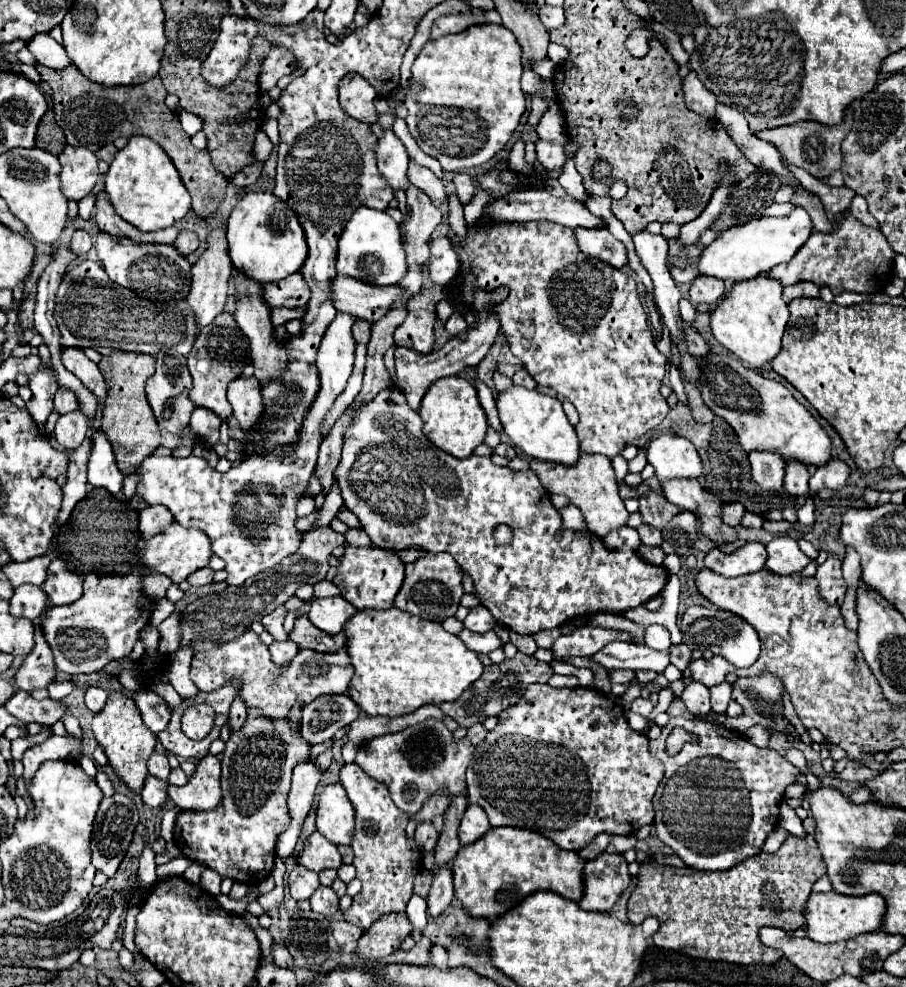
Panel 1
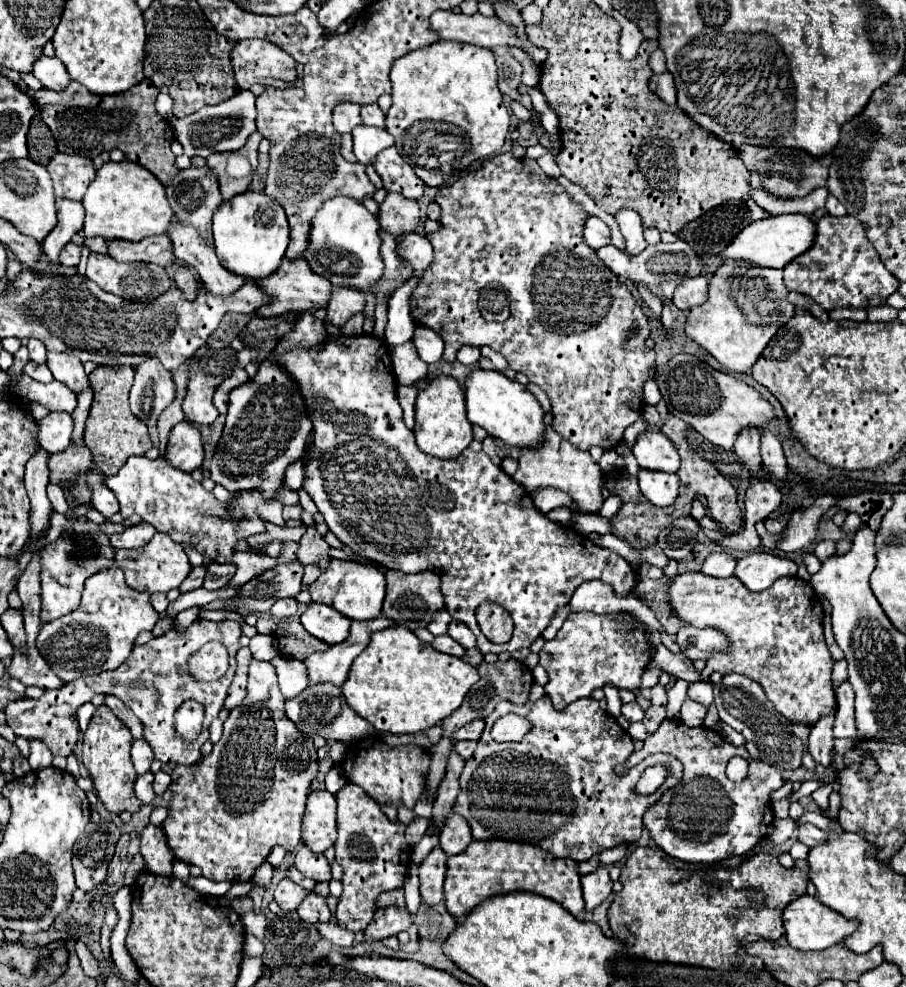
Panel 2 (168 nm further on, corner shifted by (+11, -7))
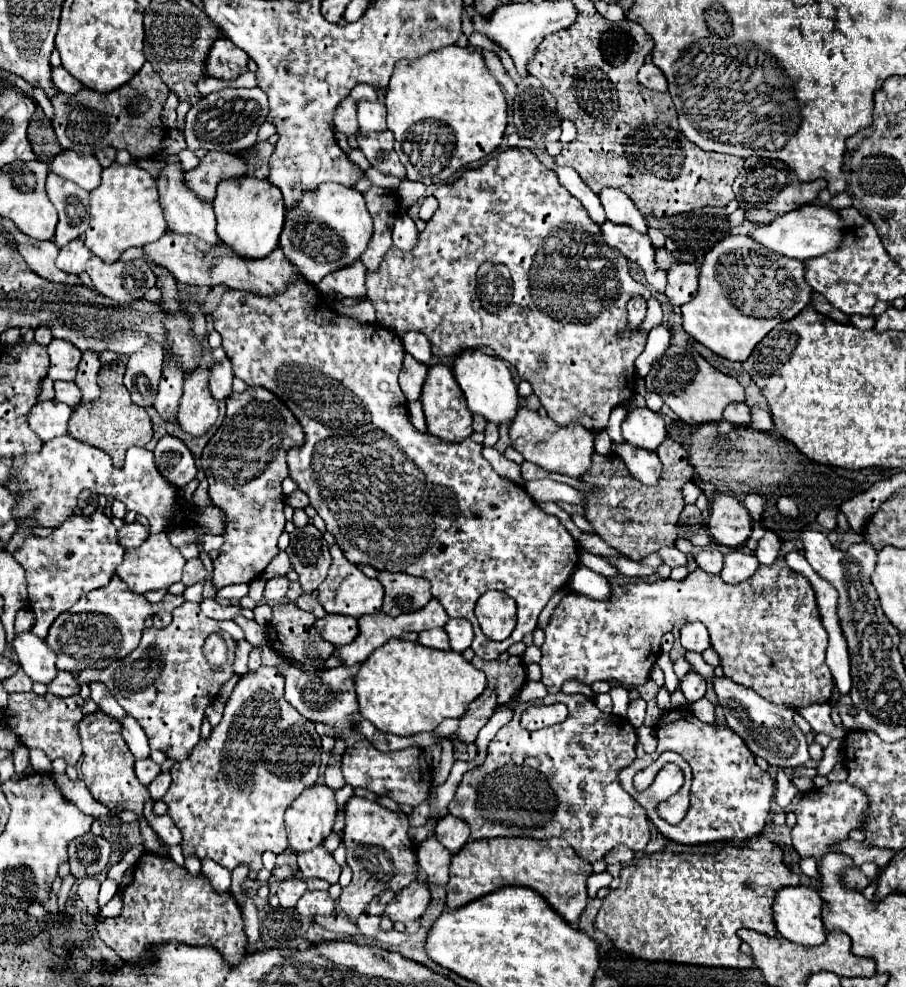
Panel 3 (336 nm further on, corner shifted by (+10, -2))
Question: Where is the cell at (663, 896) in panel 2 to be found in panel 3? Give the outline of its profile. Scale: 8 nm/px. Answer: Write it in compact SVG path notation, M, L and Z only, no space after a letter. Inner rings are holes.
M764 834L754 836L742 844L724 844L722 850L718 852L672 852L672 850L664 850L664 852L654 852L654 854L646 854L642 858L638 858L632 866L624 866L620 870L620 886L616 890L612 890L604 900L602 900L602 908L596 916L596 928L602 930L616 948L634 954L636 958L642 960L666 960L666 962L682 962L682 964L698 964L698 966L724 966L724 968L744 968L744 954L740 952L740 938L736 936L740 928L752 928L756 932L762 932L766 936L776 936L776 924L772 918L772 902L778 890L786 888L786 886L798 886L798 876L794 876L790 872L790 868L786 868L782 864L782 850Z

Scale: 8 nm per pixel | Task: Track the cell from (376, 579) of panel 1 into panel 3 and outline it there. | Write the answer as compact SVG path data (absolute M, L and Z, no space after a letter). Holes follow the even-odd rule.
M338 544L330 546L330 554L332 554L332 566L330 566L328 578L318 588L318 600L324 606L324 610L328 614L344 614L344 616L354 616L354 618L380 612L384 588L378 582L378 578L368 578L358 566L350 564L350 560L346 560L346 556L338 548Z

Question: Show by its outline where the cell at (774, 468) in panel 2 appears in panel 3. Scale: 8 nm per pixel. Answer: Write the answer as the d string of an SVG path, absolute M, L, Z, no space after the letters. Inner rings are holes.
M752 408L752 424L750 426L758 428L760 432L770 432L774 428L770 412L762 410L762 408Z

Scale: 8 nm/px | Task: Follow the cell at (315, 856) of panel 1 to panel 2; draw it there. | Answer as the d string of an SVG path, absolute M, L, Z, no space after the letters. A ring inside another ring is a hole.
M305 845L297 849L295 867L313 881L331 881L331 865L323 853L313 853Z

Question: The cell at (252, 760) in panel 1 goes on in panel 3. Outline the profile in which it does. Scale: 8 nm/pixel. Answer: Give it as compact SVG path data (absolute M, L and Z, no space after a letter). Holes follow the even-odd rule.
M270 666L242 674L210 738L200 740L194 752L186 760L176 762L170 770L172 784L162 800L168 806L166 814L182 832L180 848L184 856L212 858L226 870L234 870L240 864L246 864L252 872L262 870L262 852L272 850L274 854L282 854L288 848L284 812L308 786L316 784L320 756L320 736L314 724L284 700L282 674Z

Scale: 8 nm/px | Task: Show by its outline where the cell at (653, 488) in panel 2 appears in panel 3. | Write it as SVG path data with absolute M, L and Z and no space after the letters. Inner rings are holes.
M612 444L612 450L624 460L630 474L642 484L654 486L662 476L662 462L656 452L646 452L630 444Z

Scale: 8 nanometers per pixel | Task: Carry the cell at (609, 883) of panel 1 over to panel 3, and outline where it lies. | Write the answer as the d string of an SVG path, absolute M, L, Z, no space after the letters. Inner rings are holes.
M600 872L600 874L590 874L590 878L588 878L588 898L592 900L592 898L596 898L596 894L598 894L598 890L600 888L604 888L604 886L608 886L612 882L612 874L610 872Z

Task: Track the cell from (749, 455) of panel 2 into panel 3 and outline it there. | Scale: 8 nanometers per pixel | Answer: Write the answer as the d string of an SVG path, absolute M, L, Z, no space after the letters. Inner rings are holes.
M730 404L724 410L724 420L732 422L732 424L746 424L750 426L750 408L746 404Z

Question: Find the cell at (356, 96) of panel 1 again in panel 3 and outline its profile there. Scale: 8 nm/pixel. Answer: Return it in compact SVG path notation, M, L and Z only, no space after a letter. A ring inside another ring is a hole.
M352 96L344 98L338 108L336 108L336 116L334 116L334 124L336 130L350 136L358 132L358 122L356 122L356 100Z

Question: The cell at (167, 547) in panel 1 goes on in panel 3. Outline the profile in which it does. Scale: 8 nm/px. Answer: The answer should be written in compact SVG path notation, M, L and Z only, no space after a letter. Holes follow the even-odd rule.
M160 532L160 534L150 534L142 546L126 550L124 562L118 566L116 574L128 584L130 590L134 590L136 594L144 594L148 590L170 588L170 584L174 584L174 582L178 582L182 578L184 564L186 564L184 556L180 554L178 548L174 548L170 544L168 534Z

